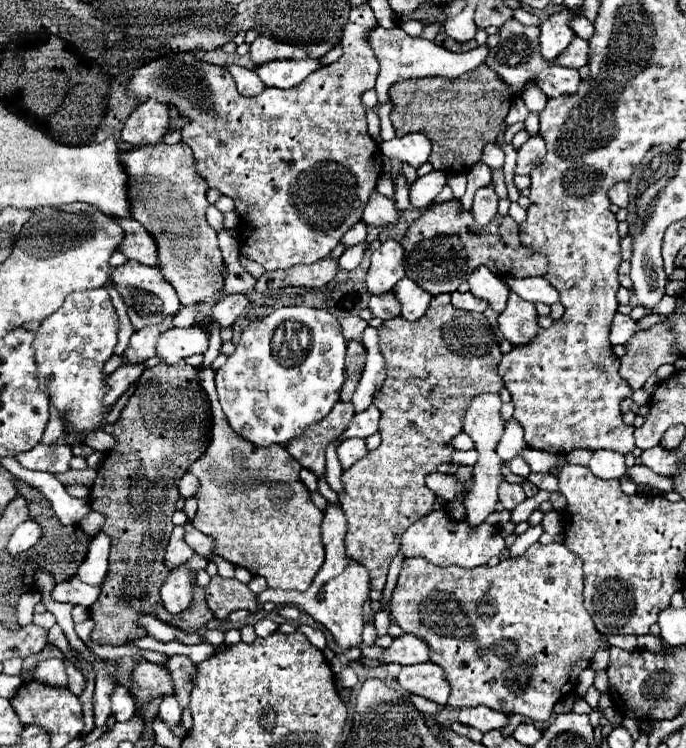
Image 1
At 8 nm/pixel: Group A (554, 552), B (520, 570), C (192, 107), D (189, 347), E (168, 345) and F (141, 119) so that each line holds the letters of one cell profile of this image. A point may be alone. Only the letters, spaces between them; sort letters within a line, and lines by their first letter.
A B
C
D E
F

